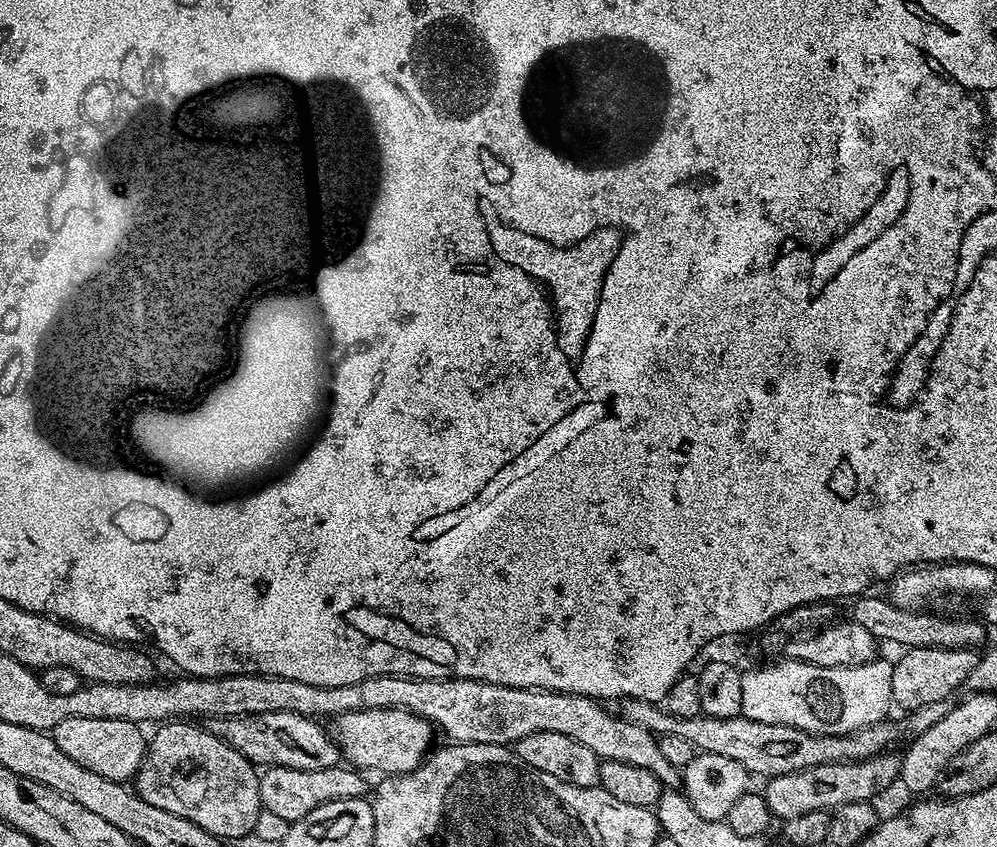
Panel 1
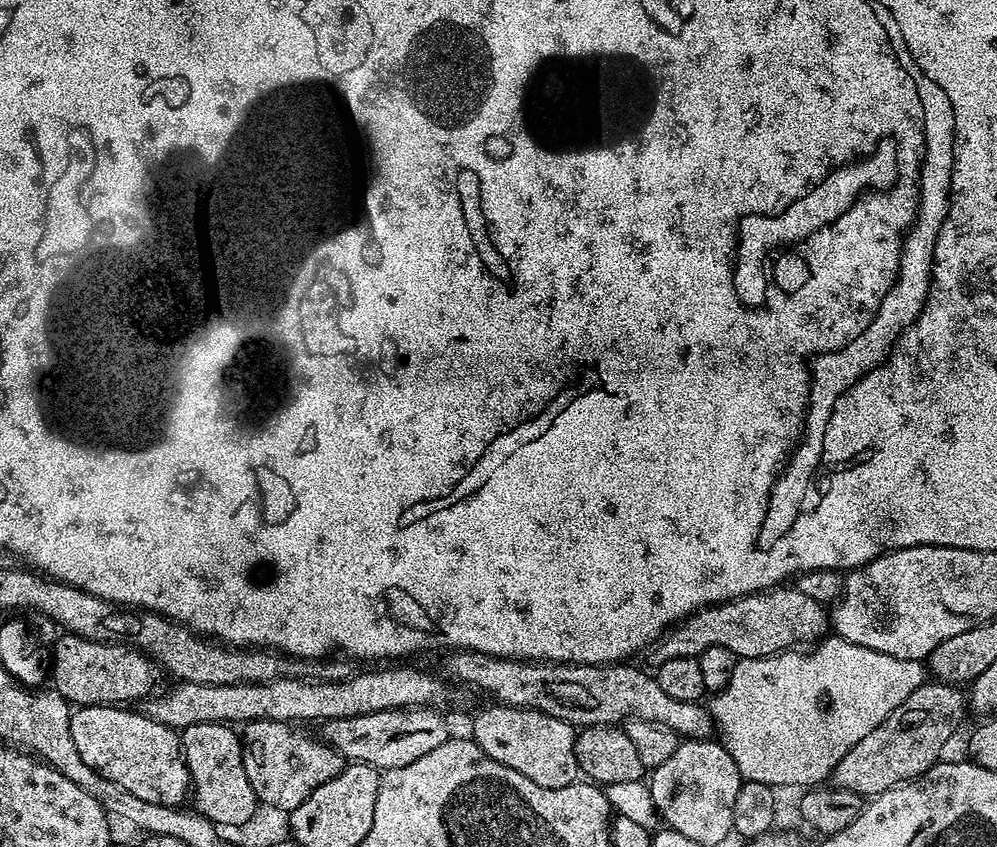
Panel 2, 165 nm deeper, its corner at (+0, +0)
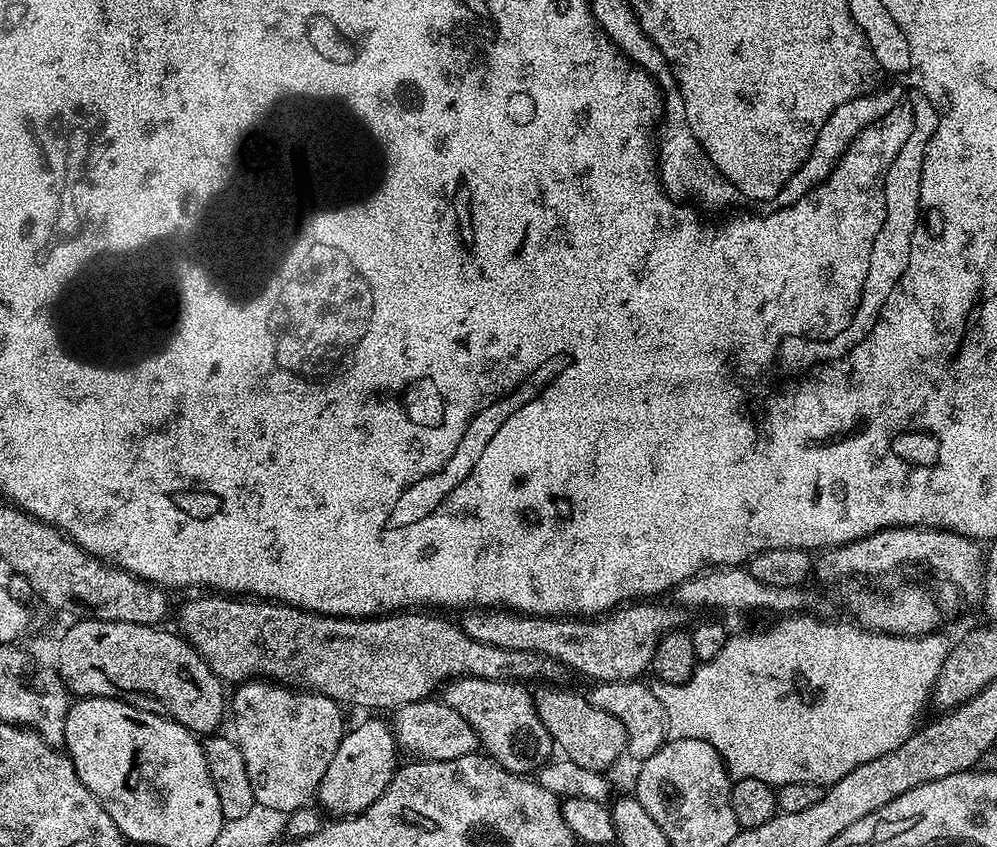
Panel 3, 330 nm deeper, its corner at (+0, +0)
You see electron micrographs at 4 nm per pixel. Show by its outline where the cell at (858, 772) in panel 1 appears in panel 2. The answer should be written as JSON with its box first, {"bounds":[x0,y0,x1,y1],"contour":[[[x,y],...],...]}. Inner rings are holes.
{"bounds":[830,682,966,798],"contour":[[[926,682],[902,702],[902,706],[890,710],[886,722],[874,726],[858,746],[854,746],[834,766],[830,780],[842,790],[871,798],[881,796],[899,784],[905,784],[926,774],[935,764],[941,763],[944,747],[960,728],[966,712],[966,692],[955,684]]]}

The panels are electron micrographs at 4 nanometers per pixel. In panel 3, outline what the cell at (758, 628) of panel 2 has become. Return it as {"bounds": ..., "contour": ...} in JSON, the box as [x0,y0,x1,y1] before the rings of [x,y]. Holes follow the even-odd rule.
{"bounds":[458,602,681,681],"contour":[[[632,602],[627,606],[621,606],[607,614],[601,614],[595,618],[573,618],[570,616],[525,616],[522,612],[513,612],[503,608],[473,607],[465,611],[458,623],[470,638],[478,642],[486,642],[494,646],[506,646],[506,650],[530,650],[543,656],[549,656],[551,660],[557,660],[565,669],[573,668],[584,676],[589,676],[589,681],[601,680],[639,680],[652,667],[654,650],[658,646],[660,637],[665,632],[671,632],[674,628],[681,627],[681,609],[659,608],[656,602]]]}

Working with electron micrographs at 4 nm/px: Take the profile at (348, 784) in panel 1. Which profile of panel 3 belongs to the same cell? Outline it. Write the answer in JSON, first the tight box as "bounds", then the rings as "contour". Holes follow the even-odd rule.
{"bounds":[230,678,346,814],"contour":[[[253,678],[237,687],[236,692],[230,696],[230,724],[236,727],[234,739],[236,744],[242,750],[242,758],[246,762],[246,774],[250,774],[250,790],[254,790],[254,798],[257,804],[270,806],[271,809],[284,811],[287,814],[297,812],[299,808],[305,807],[315,797],[318,786],[322,782],[322,774],[326,774],[326,766],[330,766],[330,761],[334,759],[334,754],[338,750],[338,742],[342,742],[346,731],[344,716],[341,705],[337,701],[331,700],[328,696],[322,695],[321,692],[311,690],[293,690],[291,687],[275,683],[270,680]]]}

